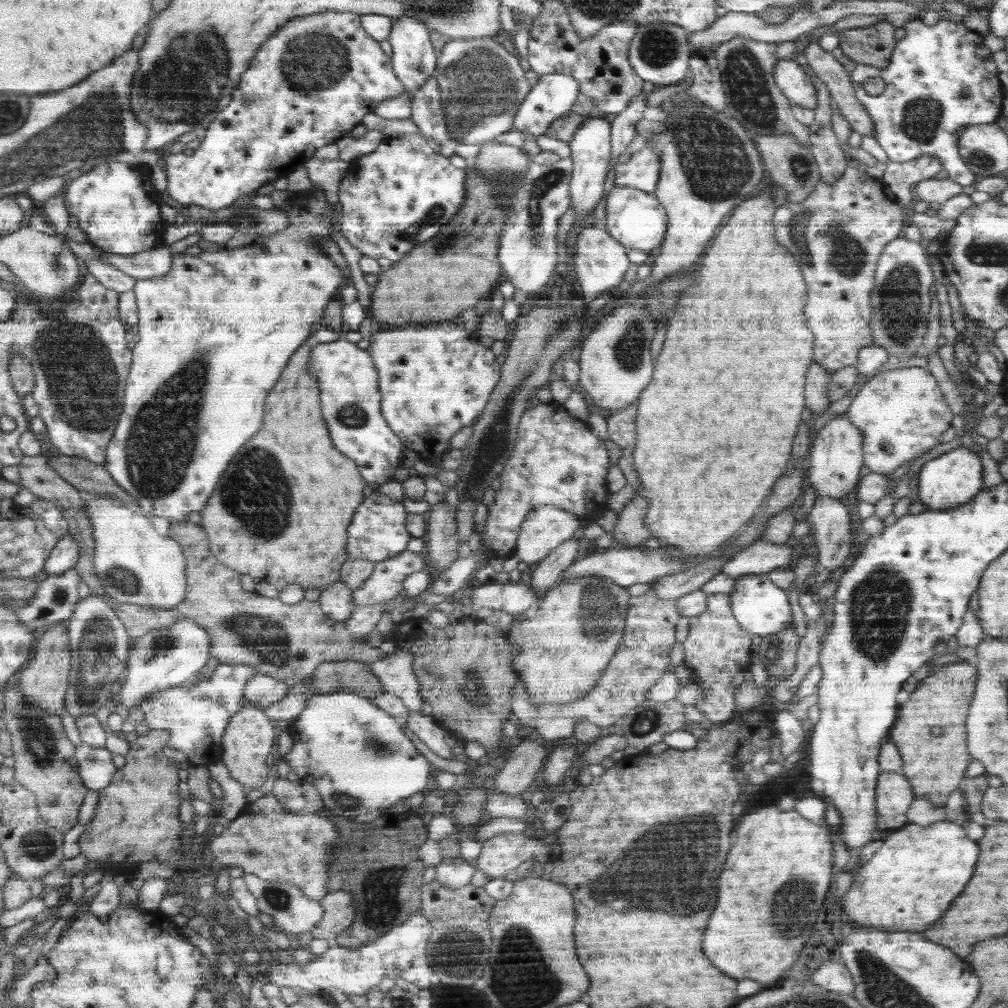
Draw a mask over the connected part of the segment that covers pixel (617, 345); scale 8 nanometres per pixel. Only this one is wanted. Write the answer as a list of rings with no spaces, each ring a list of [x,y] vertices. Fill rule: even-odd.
[[[632,304],[607,310],[609,313],[595,322],[594,332],[590,332],[582,344],[579,384],[596,406],[615,413],[629,404],[638,404],[640,392],[652,380],[654,362],[650,342],[654,338],[654,320],[646,307],[636,308]]]

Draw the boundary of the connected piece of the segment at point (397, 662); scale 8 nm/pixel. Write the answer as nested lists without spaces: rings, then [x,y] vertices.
[[[398,649],[378,662],[366,662],[382,684],[383,692],[396,695],[410,711],[421,712],[423,700],[413,671],[411,650]]]

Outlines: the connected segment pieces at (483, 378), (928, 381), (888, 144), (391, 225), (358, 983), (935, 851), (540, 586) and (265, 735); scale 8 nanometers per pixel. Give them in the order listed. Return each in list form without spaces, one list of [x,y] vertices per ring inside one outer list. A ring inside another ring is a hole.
[[[443,320],[430,324],[412,323],[401,327],[380,327],[368,340],[370,341],[370,348],[368,348],[367,351],[371,353],[372,360],[376,360],[375,367],[380,368],[379,391],[384,392],[384,416],[388,416],[387,423],[392,424],[392,430],[396,432],[405,443],[408,443],[408,448],[414,450],[420,460],[439,466],[441,456],[450,450],[448,440],[461,428],[473,425],[474,422],[477,421],[476,418],[486,410],[486,402],[489,402],[488,398],[491,398],[490,392],[495,390],[500,379],[500,364],[496,362],[496,356],[494,356],[490,347],[482,346],[482,344],[478,342],[476,335],[466,332],[464,328],[460,328],[456,320]]]
[[[898,366],[877,373],[854,396],[845,414],[863,432],[864,464],[880,475],[892,475],[902,464],[928,454],[952,422],[950,408],[938,396],[938,380],[923,367]]]
[[[905,18],[903,25],[906,36],[900,39],[895,54],[892,55],[890,64],[886,68],[857,64],[849,73],[855,95],[873,118],[875,124],[873,136],[885,150],[889,161],[904,162],[918,159],[919,156],[933,156],[943,162],[943,169],[948,172],[948,176],[969,192],[979,178],[960,156],[959,130],[962,126],[966,128],[996,123],[998,114],[1002,112],[1005,90],[998,79],[999,72],[992,59],[993,53],[984,46],[982,34],[970,32],[967,26],[962,26],[962,23],[940,18],[936,24],[926,25],[920,18],[912,20]],[[873,78],[882,78],[885,82],[884,91],[877,96],[870,95],[861,85]]]
[[[418,132],[398,138],[386,137],[372,152],[350,162],[350,168],[341,178],[338,194],[341,220],[338,230],[363,255],[374,259],[387,258],[398,263],[418,244],[434,238],[442,226],[454,218],[466,198],[465,178],[465,170],[454,168],[446,156],[438,152],[434,154],[430,142]]]
[[[417,910],[411,915],[412,920],[406,920],[396,926],[391,931],[380,936],[380,938],[371,940],[366,944],[360,945],[355,949],[340,946],[334,942],[330,948],[319,956],[314,956],[313,960],[304,966],[298,965],[298,980],[294,982],[292,966],[272,966],[267,979],[273,988],[295,987],[299,990],[308,992],[322,992],[327,995],[330,988],[338,988],[346,995],[366,995],[370,988],[378,986],[384,978],[402,978],[412,982],[419,989],[432,986],[433,968],[428,964],[426,958],[426,944],[429,942],[429,936],[432,932],[431,922],[421,915]]]
[[[946,820],[925,827],[914,824],[905,826],[894,834],[887,834],[882,840],[882,848],[853,874],[850,888],[842,896],[840,906],[842,920],[846,916],[847,924],[882,928],[889,932],[922,932],[950,908],[952,900],[972,878],[980,850],[974,840],[966,838],[966,830],[962,826]]]
[[[572,536],[556,547],[546,559],[538,564],[531,575],[528,575],[531,588],[541,594],[540,601],[557,584],[563,572],[575,562],[578,548],[580,548],[580,538],[576,539]]]
[[[245,705],[242,710],[236,712],[232,718],[231,726],[224,738],[222,761],[229,767],[231,773],[238,782],[241,782],[246,790],[256,789],[266,780],[268,768],[266,768],[266,758],[272,752],[274,746],[274,726],[258,706]]]

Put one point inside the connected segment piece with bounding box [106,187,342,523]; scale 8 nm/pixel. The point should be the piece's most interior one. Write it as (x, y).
(215, 333)

